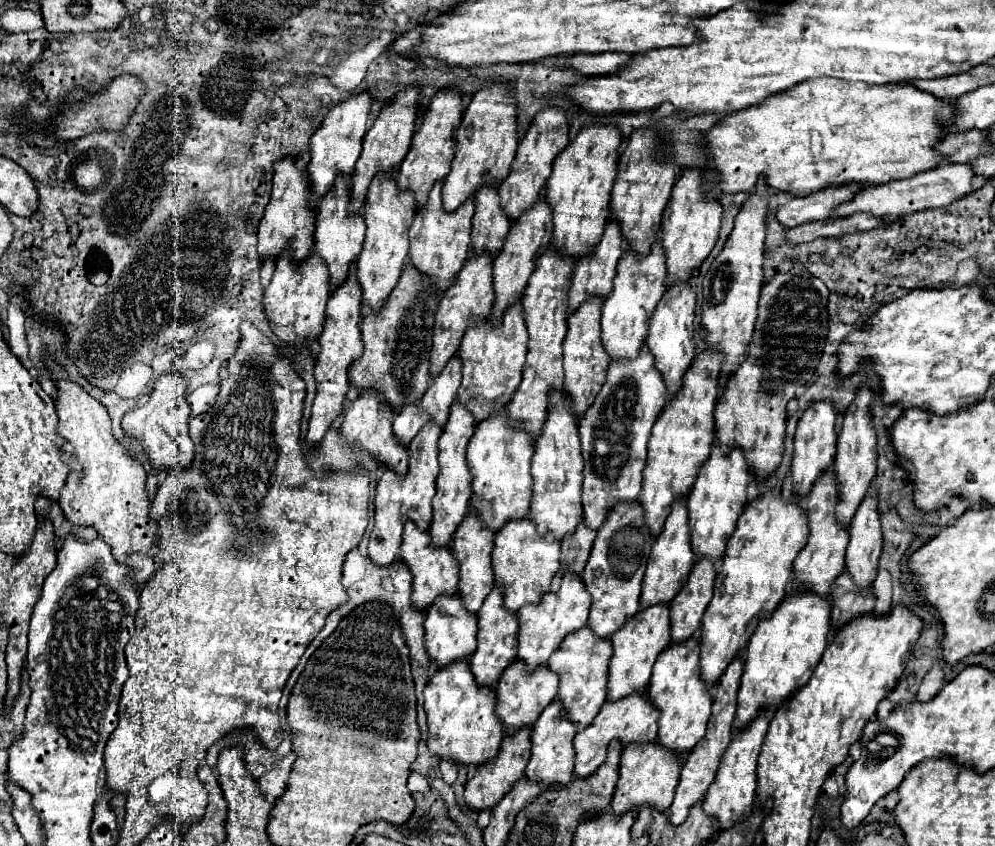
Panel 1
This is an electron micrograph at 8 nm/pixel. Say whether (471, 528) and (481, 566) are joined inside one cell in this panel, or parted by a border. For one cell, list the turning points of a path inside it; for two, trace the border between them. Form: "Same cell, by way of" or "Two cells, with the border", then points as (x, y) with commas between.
Same cell, by way of (477, 547)

